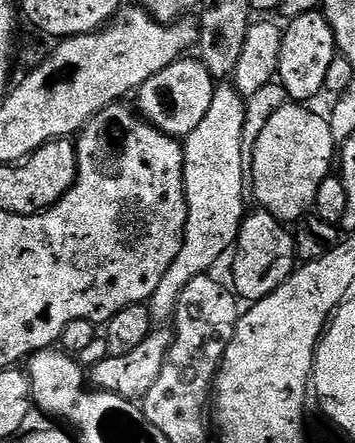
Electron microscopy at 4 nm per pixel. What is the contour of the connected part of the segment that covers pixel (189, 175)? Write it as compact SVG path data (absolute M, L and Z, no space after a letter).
M216 85L213 104L209 104L205 120L201 120L183 142L183 183L187 197L185 236L177 260L169 264L169 272L165 272L161 284L157 284L157 292L149 299L152 323L170 323L175 316L177 300L181 300L181 292L185 292L189 280L208 273L212 269L210 266L239 241L239 229L245 217L241 142L246 106L247 98L234 85Z

